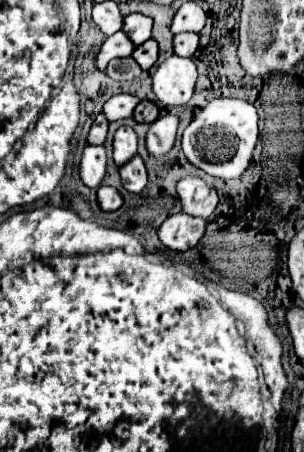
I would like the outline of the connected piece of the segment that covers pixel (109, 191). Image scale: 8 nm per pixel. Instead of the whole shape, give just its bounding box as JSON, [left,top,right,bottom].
[97,187,123,211]

